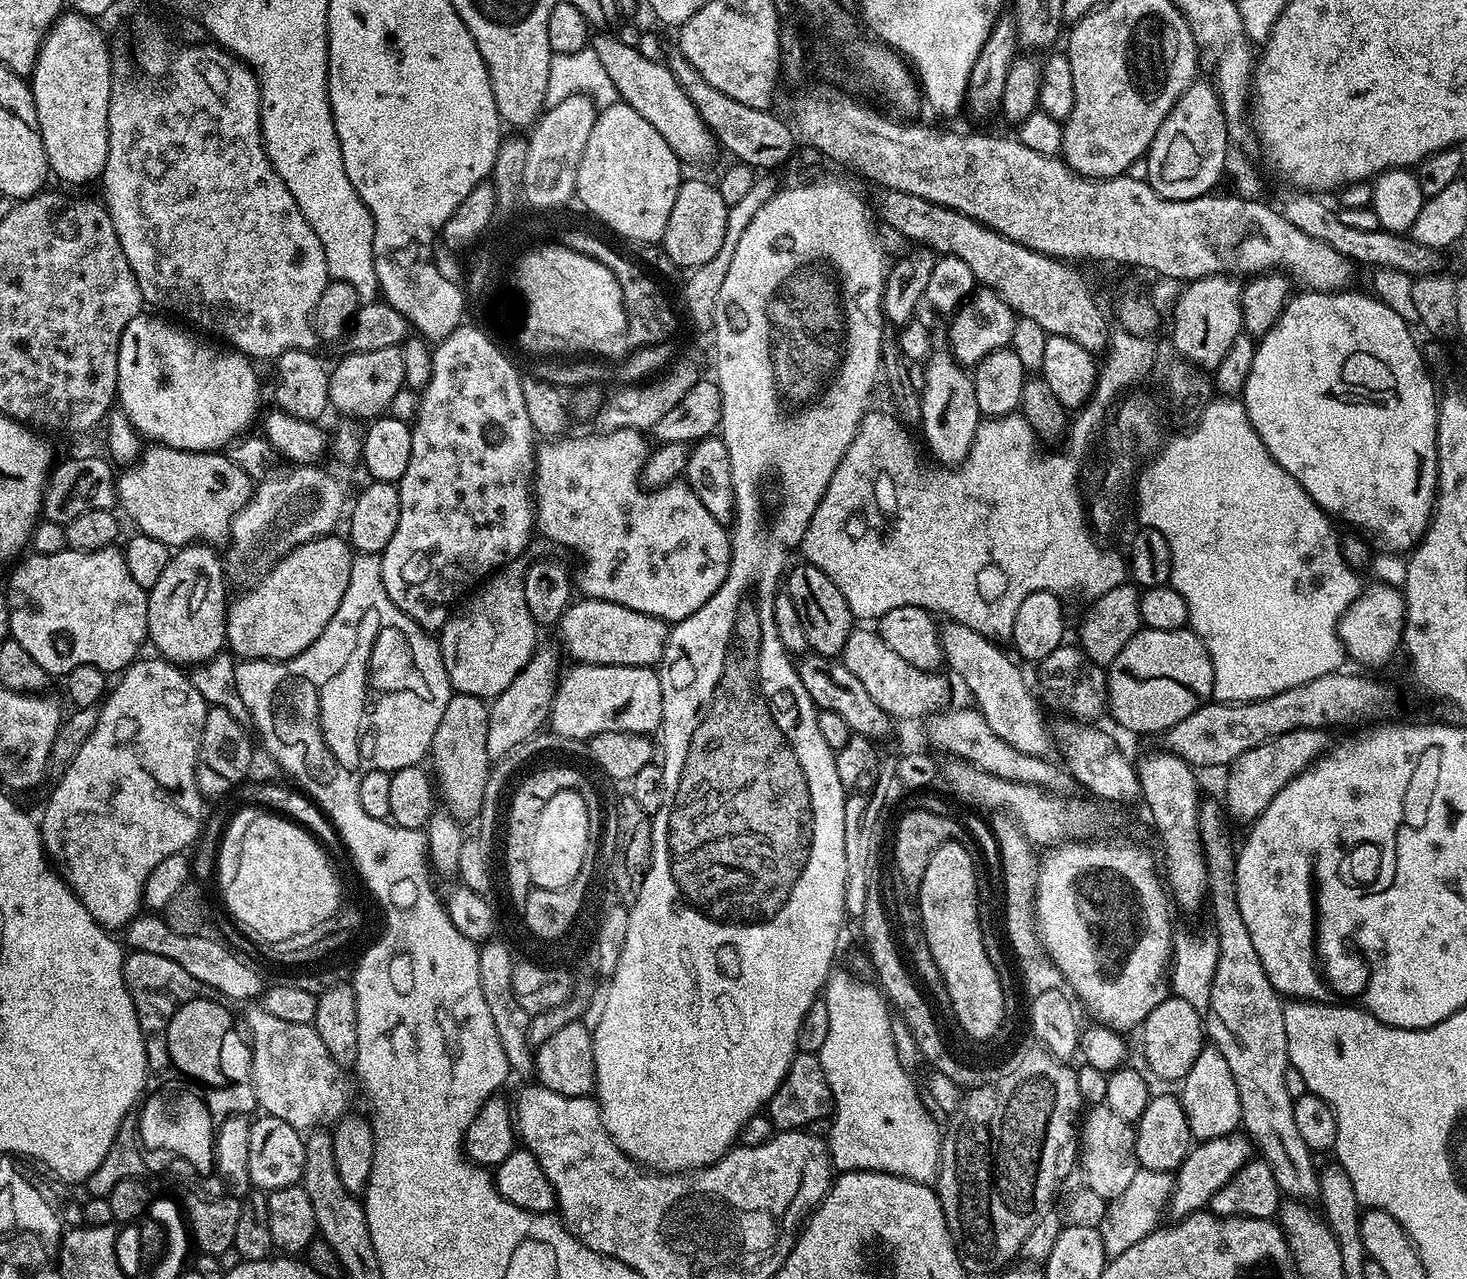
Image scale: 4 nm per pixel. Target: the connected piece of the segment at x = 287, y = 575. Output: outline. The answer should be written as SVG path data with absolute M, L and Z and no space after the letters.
M336 534L320 536L286 554L249 592L229 603L227 647L246 660L289 660L305 652L338 614L342 594L350 586L353 555L347 539L339 540Z

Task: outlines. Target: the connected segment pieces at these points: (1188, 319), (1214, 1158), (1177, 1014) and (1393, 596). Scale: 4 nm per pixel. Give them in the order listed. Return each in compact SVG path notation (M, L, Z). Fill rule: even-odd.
M1231 275L1207 276L1183 285L1183 292L1177 300L1176 309L1173 311L1170 323L1170 329L1172 329L1170 337L1177 348L1177 354L1181 358L1189 360L1192 364L1196 364L1197 367L1205 370L1214 370L1218 366L1218 362L1222 362L1226 350L1230 350L1231 343L1234 342L1234 338L1238 336L1244 326L1242 310L1240 309L1241 287L1241 281Z
M1233 1134L1197 1143L1174 1173L1172 1197L1168 1199L1167 1211L1173 1212L1173 1217L1183 1218L1207 1209L1211 1205L1214 1194L1222 1190L1222 1186L1226 1186L1226 1182L1230 1182L1236 1171L1253 1159L1253 1156L1254 1145L1244 1134Z
M1175 994L1164 999L1147 1015L1141 1024L1140 1034L1142 1034L1144 1060L1149 1068L1147 1071L1154 1078L1156 1076L1160 1080L1170 1082L1183 1081L1194 1064L1194 1058L1198 1058L1206 1040L1201 1011Z
M1372 582L1365 587L1360 597L1342 614L1340 619L1340 641L1344 643L1345 653L1360 664L1384 664L1392 656L1395 648L1399 649L1404 634L1404 593L1399 587L1383 582Z

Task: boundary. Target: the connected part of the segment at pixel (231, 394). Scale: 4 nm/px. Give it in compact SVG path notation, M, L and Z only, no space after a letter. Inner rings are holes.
M141 314L133 318L126 330L122 330L118 346L116 383L119 411L128 415L141 437L157 444L181 448L187 452L215 452L227 449L237 437L251 429L248 427L255 422L256 415L257 420L261 415L257 365L244 353L229 350L227 347L215 348L214 345L191 336L187 327L168 320Z

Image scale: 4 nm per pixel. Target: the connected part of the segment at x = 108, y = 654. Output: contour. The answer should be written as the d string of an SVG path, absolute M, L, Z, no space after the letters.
M113 546L102 550L94 550L93 552L67 550L44 555L32 554L32 557L25 564L19 564L17 563L11 569L11 571L13 570L12 577L9 578L8 585L6 585L8 605L10 606L11 639L22 642L22 647L32 655L34 662L38 662L38 666L42 666L42 670L48 672L49 677L67 677L70 670L74 670L83 664L98 666L105 674L119 674L141 655L140 647L146 644L148 640L148 592L142 586L138 586L138 582L134 582L134 578L130 576L130 570L126 568L126 558L119 547Z

